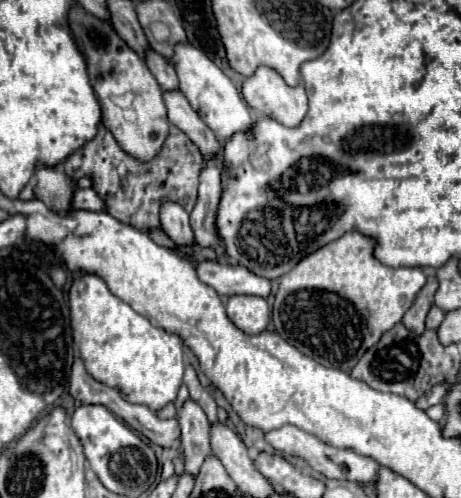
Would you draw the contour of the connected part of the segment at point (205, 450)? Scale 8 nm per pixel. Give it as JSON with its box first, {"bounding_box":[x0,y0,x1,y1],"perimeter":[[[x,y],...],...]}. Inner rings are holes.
{"bounding_box":[178,400,212,474],"perimeter":[[[188,400],[180,414],[178,424],[182,430],[182,454],[186,462],[188,474],[198,474],[200,466],[204,464],[206,456],[212,456],[212,444],[210,444],[210,422],[206,420],[204,410]]]}

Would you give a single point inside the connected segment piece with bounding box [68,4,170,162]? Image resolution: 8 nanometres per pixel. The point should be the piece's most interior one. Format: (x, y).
(141, 130)

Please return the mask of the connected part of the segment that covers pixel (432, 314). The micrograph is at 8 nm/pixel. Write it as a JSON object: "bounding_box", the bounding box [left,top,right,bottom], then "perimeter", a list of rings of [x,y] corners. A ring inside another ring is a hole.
{"bounding_box":[426,306,444,330],"perimeter":[[[432,306],[430,312],[428,312],[428,318],[426,318],[426,328],[428,330],[436,330],[444,320],[444,310],[440,310],[438,306]]]}

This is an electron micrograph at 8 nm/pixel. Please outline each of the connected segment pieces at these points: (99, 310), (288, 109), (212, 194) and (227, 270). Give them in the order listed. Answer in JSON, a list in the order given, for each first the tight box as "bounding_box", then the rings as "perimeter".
[{"bounding_box":[70,274,184,412],"perimeter":[[[82,274],[82,278],[74,280],[70,288],[70,320],[74,342],[92,378],[124,392],[128,402],[144,404],[154,412],[176,400],[184,382],[182,340],[152,326],[148,318],[116,298],[100,276]]]},{"bounding_box":[242,66,308,128],"perimeter":[[[260,66],[254,76],[246,78],[242,94],[258,118],[268,116],[288,128],[300,126],[308,112],[304,86],[290,88],[272,68]]]},{"bounding_box":[190,160,222,248],"perimeter":[[[206,160],[206,168],[200,174],[198,202],[190,214],[190,224],[194,238],[200,246],[216,248],[220,246],[220,236],[216,228],[218,204],[222,198],[222,178],[220,178],[220,160]]]},{"bounding_box":[196,260,270,294],"perimeter":[[[202,260],[196,264],[196,274],[200,282],[216,288],[218,294],[270,294],[270,282],[262,276],[256,276],[242,264],[220,264],[214,260]]]}]

